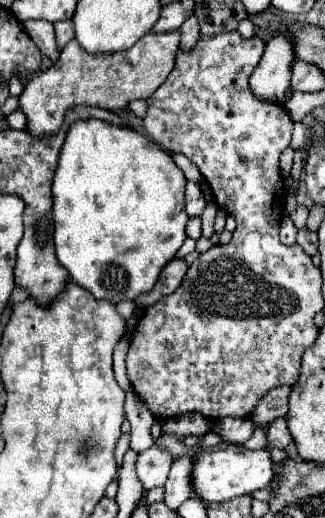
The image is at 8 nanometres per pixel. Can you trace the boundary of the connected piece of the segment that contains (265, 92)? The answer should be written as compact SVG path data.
M276 35L266 41L266 51L250 75L250 91L254 91L254 97L284 105L286 91L290 89L290 69L294 59L290 37L286 39L286 35Z

